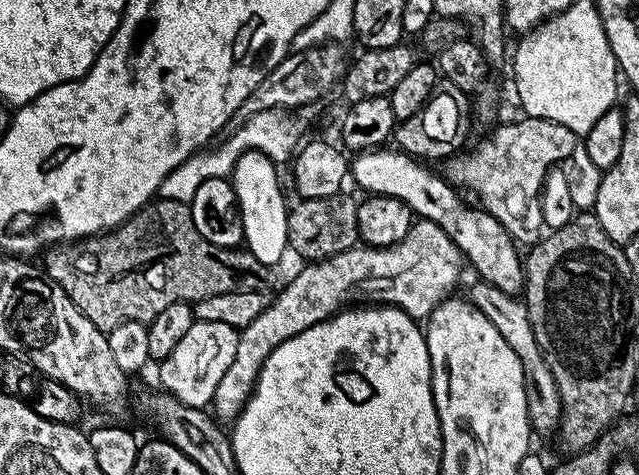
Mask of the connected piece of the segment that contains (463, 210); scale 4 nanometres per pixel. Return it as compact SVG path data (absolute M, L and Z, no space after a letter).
M380 146L370 152L358 153L349 164L350 179L355 179L364 188L364 193L397 198L410 206L416 217L441 226L441 230L449 234L449 238L463 253L466 263L475 267L479 275L476 277L482 283L497 286L497 290L518 293L525 284L525 264L516 241L511 239L505 226L501 226L501 222L497 222L493 214L483 211L482 207L470 208L463 204L462 198L458 196L460 193L451 181L429 172L425 168L427 166L416 157L398 150L390 152L389 149Z

